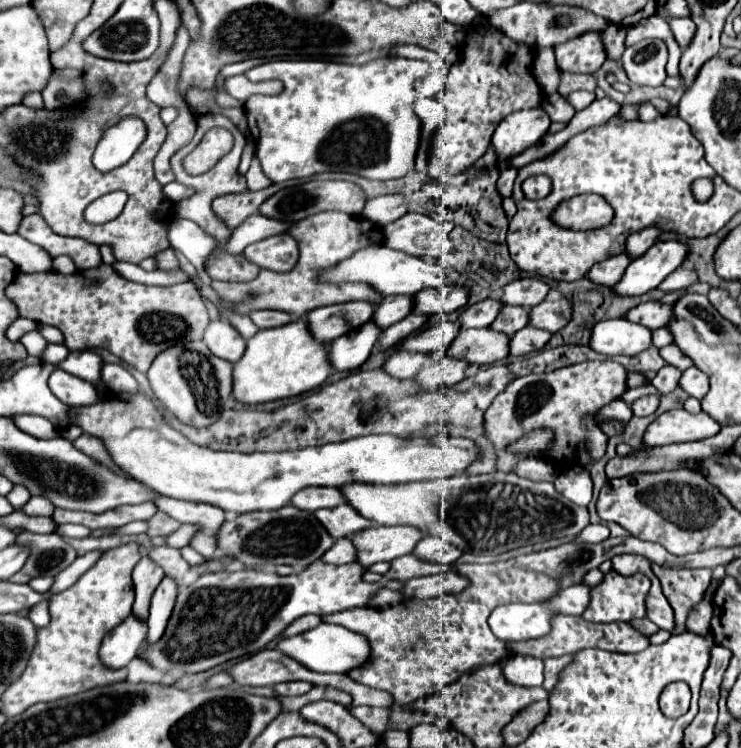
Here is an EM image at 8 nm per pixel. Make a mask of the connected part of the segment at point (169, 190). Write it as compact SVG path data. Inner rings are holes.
M172 181L172 183L168 183L168 185L162 187L162 193L164 193L164 197L168 197L172 203L178 203L178 201L182 201L184 197L192 195L194 191L188 189L188 187L184 187L184 185L178 185L178 183Z

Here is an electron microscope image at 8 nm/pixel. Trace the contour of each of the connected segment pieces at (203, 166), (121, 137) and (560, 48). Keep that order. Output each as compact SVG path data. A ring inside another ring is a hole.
M212 127L210 131L206 131L198 147L184 159L184 169L190 175L206 173L230 149L232 149L232 133L222 127Z
M122 117L116 125L108 127L98 141L94 151L94 167L102 173L112 171L136 153L140 143L146 137L146 125L138 117Z
M584 33L566 41L564 45L556 45L556 63L562 71L570 73L594 73L606 61L604 57L604 41L600 41L600 33Z

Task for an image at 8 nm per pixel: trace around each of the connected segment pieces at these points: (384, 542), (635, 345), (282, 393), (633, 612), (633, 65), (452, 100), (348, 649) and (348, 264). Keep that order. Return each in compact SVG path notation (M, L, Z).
M370 527L352 535L356 561L368 569L378 561L394 561L400 555L412 553L424 533L416 527Z
M626 319L600 321L592 327L590 335L590 349L606 357L614 355L632 357L648 349L650 343L652 343L650 329L638 323L630 323Z
M298 317L296 321L282 327L260 329L252 339L248 339L246 353L238 363L234 363L232 397L244 405L288 399L320 387L328 373L328 345L314 341L308 333L306 321Z
M606 573L602 583L592 587L588 609L582 613L584 619L610 623L630 621L646 616L645 599L650 589L650 579L642 573L632 577Z
M642 39L622 55L622 67L636 85L662 85L666 79L668 47L660 39Z
M470 27L462 61L452 65L448 73L448 85L438 95L438 99L448 109L448 119L436 131L432 157L444 163L444 175L458 175L470 169L488 151L492 135L506 115L542 105L540 87L530 71L532 63L534 49L530 45L512 41L500 29L480 35L474 27Z
M320 623L318 627L308 629L300 635L284 637L276 645L276 649L316 673L348 673L350 669L360 667L368 659L370 645L364 637L360 637L358 633L354 633L346 627L334 625L334 623Z
M366 247L362 251L356 251L352 257L344 259L332 269L322 271L320 279L324 281L360 281L372 285L376 291L384 295L414 295L426 287L440 287L446 285L444 277L444 267L438 263L426 263L420 257L412 257L388 247Z

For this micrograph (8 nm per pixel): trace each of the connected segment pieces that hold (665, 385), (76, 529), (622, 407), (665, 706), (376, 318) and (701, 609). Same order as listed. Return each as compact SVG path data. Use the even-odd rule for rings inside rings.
M662 367L658 373L656 373L656 381L652 381L652 385L658 389L660 397L664 395L670 395L676 387L678 387L678 381L680 381L680 371L676 367Z
M63 524L58 528L58 534L69 538L83 538L89 536L91 531L83 525Z
M620 399L620 401L612 401L610 405L602 407L598 411L598 417L602 419L620 419L620 421L630 421L632 417L632 409Z
M672 682L660 693L660 709L664 715L684 715L690 699L691 691L685 682Z
M384 297L382 303L376 307L372 321L380 329L386 329L386 327L402 321L410 311L412 311L412 297Z
M708 592L708 597L704 597L704 601L700 601L700 605L696 605L696 609L692 609L692 617L688 617L688 625L686 631L690 633L708 633L710 631L710 621L713 616L712 593Z

